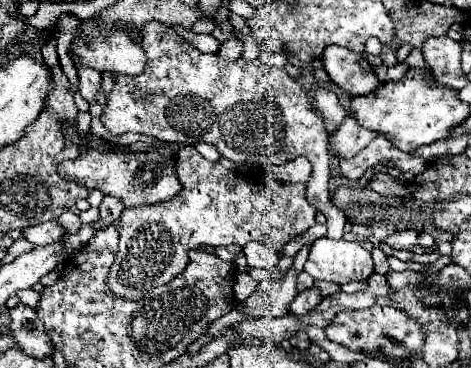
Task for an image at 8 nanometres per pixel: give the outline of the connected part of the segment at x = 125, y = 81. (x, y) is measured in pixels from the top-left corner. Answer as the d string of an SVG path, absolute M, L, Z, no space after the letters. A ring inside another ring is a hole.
M145 22L139 44L145 50L147 66L137 76L115 76L113 90L101 114L103 126L115 136L139 132L163 142L183 142L187 146L207 142L213 144L223 158L255 166L283 164L297 156L307 158L313 164L313 176L307 182L307 202L325 214L327 235L311 244L305 272L315 280L337 284L367 280L375 264L369 250L343 240L347 218L331 204L329 194L329 132L309 92L283 68L267 66L259 60L245 62L239 58L237 62L229 62L219 54L203 54L171 26L161 22Z

